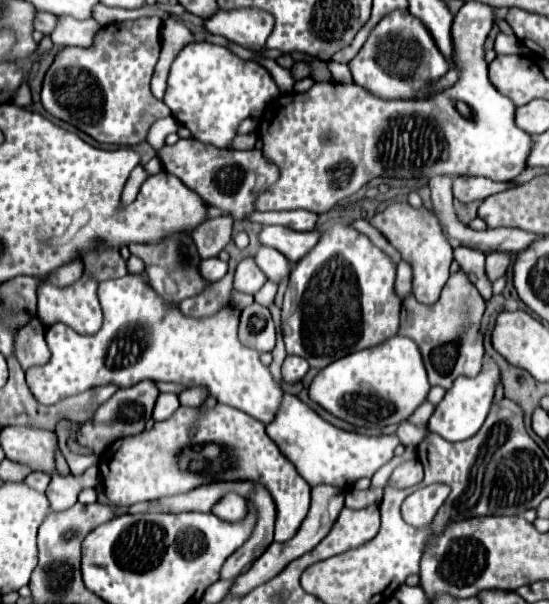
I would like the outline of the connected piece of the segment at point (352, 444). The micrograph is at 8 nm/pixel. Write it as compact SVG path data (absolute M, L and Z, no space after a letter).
M285 393L276 418L266 426L268 436L278 448L292 460L300 476L310 484L332 484L342 490L350 490L358 478L372 478L378 468L394 458L394 450L400 444L396 434L390 436L366 436L348 432L322 420L308 404L295 395Z

